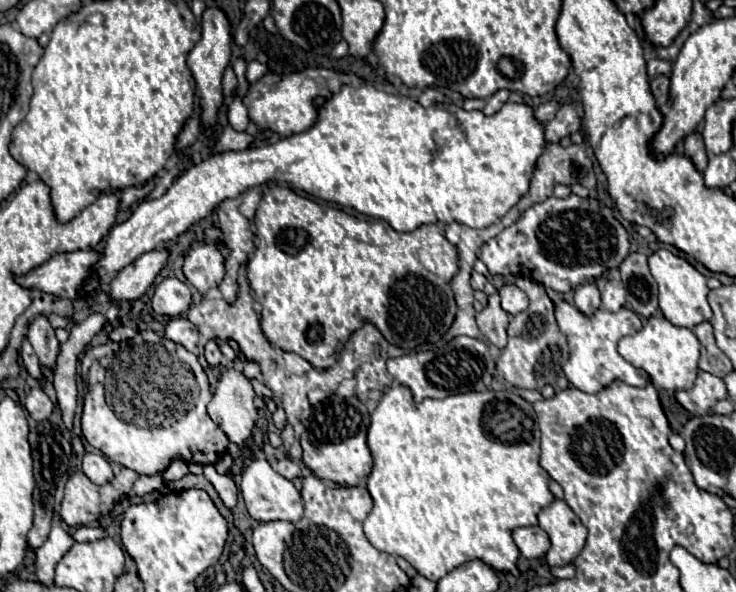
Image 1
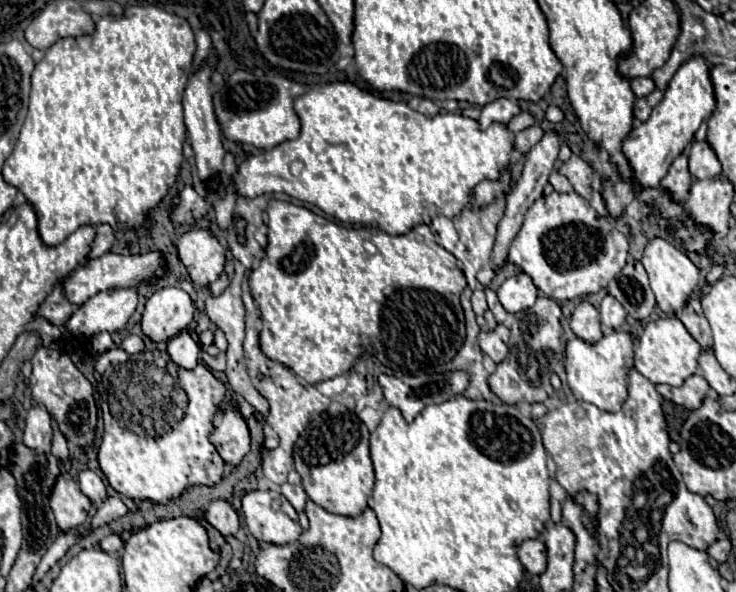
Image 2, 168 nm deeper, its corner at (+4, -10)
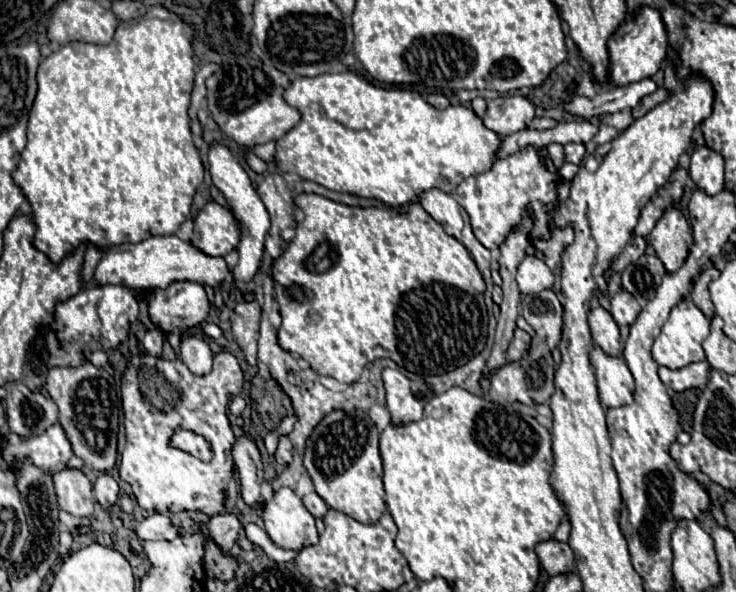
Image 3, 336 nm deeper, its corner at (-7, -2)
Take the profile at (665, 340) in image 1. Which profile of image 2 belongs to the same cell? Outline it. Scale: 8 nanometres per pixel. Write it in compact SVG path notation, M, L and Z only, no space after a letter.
M660 318L646 324L640 340L634 346L634 368L648 378L652 384L668 384L668 386L682 386L684 380L698 372L698 358L702 348L698 342L688 334L684 324L676 318Z

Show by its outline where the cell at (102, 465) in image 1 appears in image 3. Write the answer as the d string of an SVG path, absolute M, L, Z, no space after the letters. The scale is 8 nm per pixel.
M99 474L93 486L93 494L103 510L111 510L119 500L119 484L109 474Z

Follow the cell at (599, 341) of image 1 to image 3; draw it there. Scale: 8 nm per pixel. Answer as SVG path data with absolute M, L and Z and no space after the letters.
M601 348L591 350L591 364L597 376L599 400L607 408L621 408L633 402L635 380L621 356L607 356Z

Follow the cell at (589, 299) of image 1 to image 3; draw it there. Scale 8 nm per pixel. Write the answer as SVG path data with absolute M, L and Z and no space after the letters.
M595 306L589 312L589 326L591 326L593 342L605 354L609 354L609 356L621 356L623 354L623 344L621 344L619 328L617 328L615 320L611 318L611 314L605 308Z

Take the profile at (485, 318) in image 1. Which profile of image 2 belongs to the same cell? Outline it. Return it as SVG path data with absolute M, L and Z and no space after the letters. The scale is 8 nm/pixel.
M498 324L494 330L480 332L478 344L484 354L488 354L494 362L500 362L508 354L508 336L510 336L510 330L504 324Z

